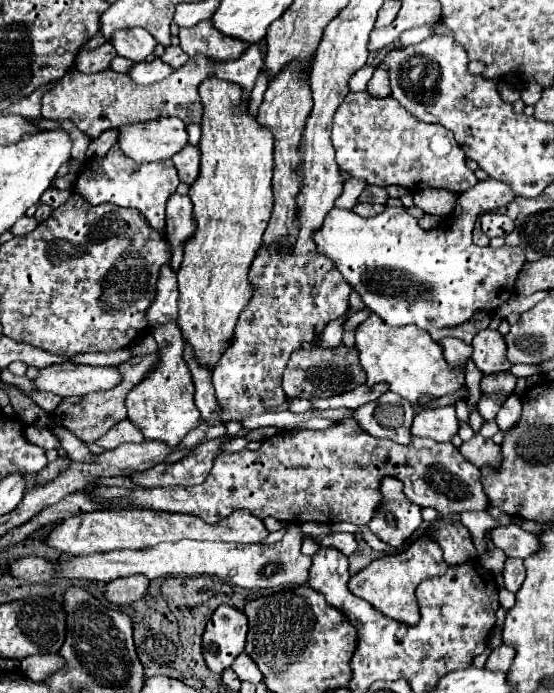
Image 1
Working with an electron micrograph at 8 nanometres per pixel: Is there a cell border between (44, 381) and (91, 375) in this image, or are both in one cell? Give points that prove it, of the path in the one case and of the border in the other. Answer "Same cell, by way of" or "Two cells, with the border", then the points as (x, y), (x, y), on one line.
Same cell, by way of (67, 377)

